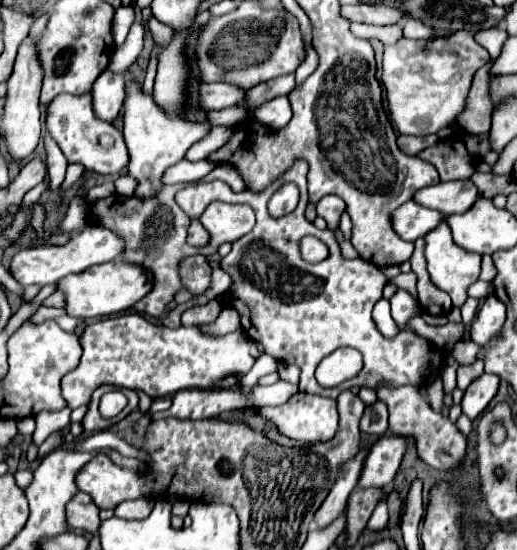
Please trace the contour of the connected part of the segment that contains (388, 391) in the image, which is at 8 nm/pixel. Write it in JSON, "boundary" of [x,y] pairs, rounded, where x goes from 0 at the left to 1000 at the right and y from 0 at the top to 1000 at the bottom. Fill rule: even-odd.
{"boundary":[[[783,700],[783,704],[729,704],[729,722],[737,729],[745,729],[752,740],[752,776],[760,776],[760,787],[768,787],[768,791],[795,787],[807,805],[810,831],[826,845],[834,845],[841,853],[872,853],[899,831],[899,816],[903,816],[899,791],[884,780],[884,773],[868,758],[841,751],[830,740],[826,725],[814,718],[814,711],[807,711],[807,704],[791,704],[791,700]]]}

